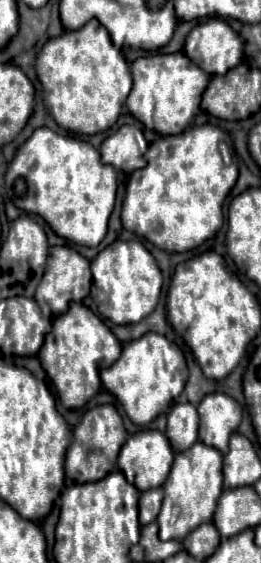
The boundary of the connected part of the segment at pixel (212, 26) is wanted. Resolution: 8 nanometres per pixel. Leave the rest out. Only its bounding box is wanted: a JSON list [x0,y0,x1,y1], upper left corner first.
[184,18,242,74]

